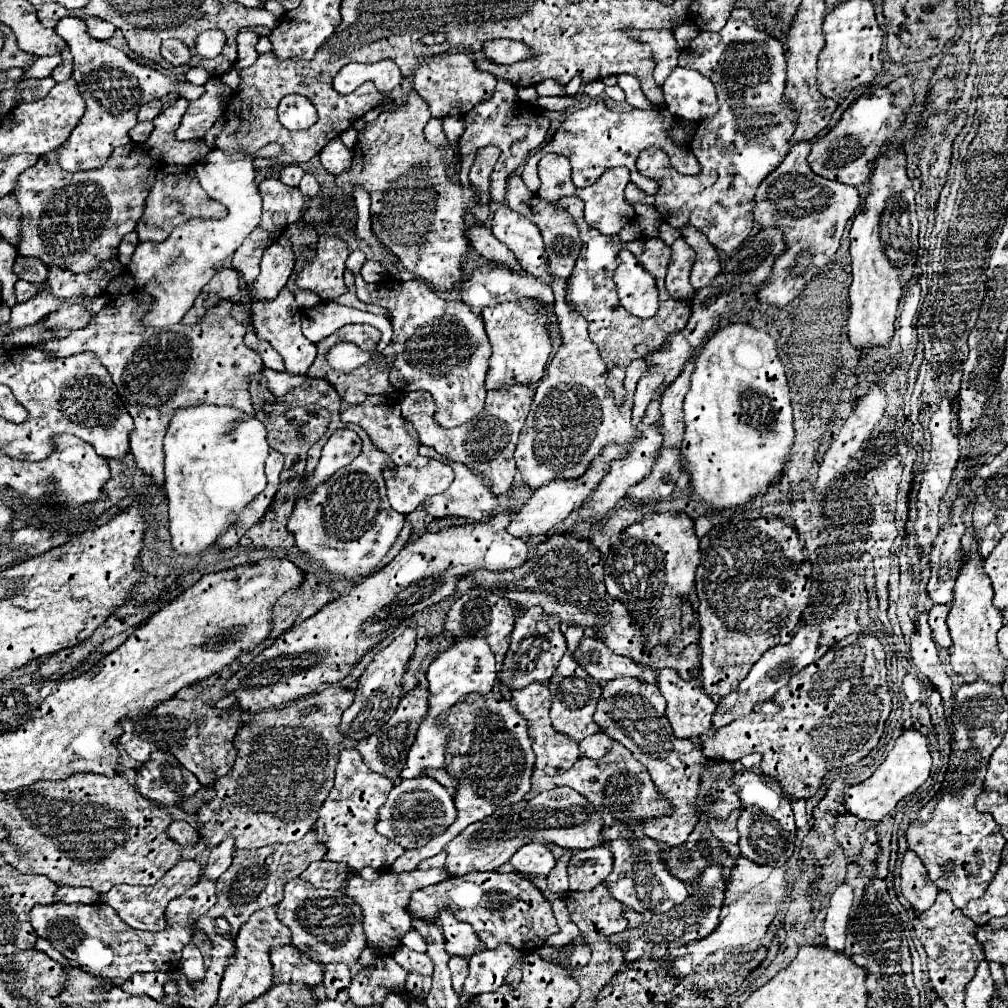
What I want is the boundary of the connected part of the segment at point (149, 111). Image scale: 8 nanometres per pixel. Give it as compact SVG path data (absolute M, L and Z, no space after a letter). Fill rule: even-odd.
M152 100L148 104L144 104L138 112L138 122L146 122L146 120L154 120L162 110L162 102L160 100Z

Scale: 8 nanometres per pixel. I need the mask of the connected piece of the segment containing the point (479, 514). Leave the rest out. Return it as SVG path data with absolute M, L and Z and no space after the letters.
M448 462L456 478L450 488L438 496L424 500L424 510L434 518L462 516L466 520L486 520L498 506L498 498L480 480L480 476L468 470L460 462Z

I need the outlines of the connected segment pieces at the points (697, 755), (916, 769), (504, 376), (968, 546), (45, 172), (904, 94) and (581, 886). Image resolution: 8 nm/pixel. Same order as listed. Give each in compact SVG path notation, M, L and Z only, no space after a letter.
M622 676L606 682L606 686L602 688L594 720L596 724L600 724L600 732L624 744L636 756L636 760L640 760L648 768L648 774L654 780L656 788L672 806L670 814L644 820L644 834L660 844L678 846L688 840L698 822L696 800L702 796L700 778L708 764L708 758L702 754L702 746L698 742L678 740L674 736L664 710L664 696L660 696L656 684Z
M906 730L898 736L894 748L886 756L886 760L876 768L876 772L864 780L862 784L850 786L844 796L844 806L850 814L862 818L862 820L882 820L888 812L894 810L894 806L914 794L930 776L930 766L932 766L932 756L928 752L926 738L918 730Z
M522 298L516 302L502 302L494 308L484 308L482 318L492 344L490 370L486 376L486 390L496 390L512 384L536 384L544 376L546 362L552 352L548 334L548 310L540 300Z
M972 504L962 514L966 524L966 534L962 536L962 552L964 552L964 566L956 578L954 586L954 604L948 614L948 628L954 640L950 664L956 674L964 678L964 682L972 682L982 678L988 684L1002 684L1004 682L1004 656L998 650L996 634L1004 626L1002 612L992 604L992 584L988 576L982 572L982 560L978 558L978 542L972 530Z
M134 142L116 148L104 168L76 174L60 168L58 148L46 152L20 176L14 188L22 210L18 254L40 258L48 266L56 264L76 274L96 270L102 260L116 254L120 240L142 218L156 168L158 162Z
M902 76L886 88L876 88L870 94L860 96L852 106L848 106L842 120L826 136L812 142L812 152L808 156L810 168L822 178L842 184L860 186L866 182L882 146L888 144L888 140L900 128L904 114L908 114L910 106L914 104L912 82L912 76Z
M606 846L580 850L568 864L570 890L588 892L596 884L602 884L612 872L612 852Z

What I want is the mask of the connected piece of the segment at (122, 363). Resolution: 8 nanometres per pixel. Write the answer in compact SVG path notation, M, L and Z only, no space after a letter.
M130 292L112 298L90 322L88 326L70 332L66 338L56 338L52 330L44 328L42 322L32 324L28 328L16 328L8 332L8 338L4 338L4 348L18 348L18 346L40 346L54 356L72 356L78 352L94 352L98 360L106 366L110 372L118 394L128 410L128 414L134 418L134 432L130 436L130 452L136 458L138 468L142 468L146 474L150 474L158 486L164 482L164 452L162 452L162 440L168 428L170 418L174 412L182 406L194 406L194 404L216 404L216 406L234 406L238 410L244 410L248 414L254 414L254 408L250 404L248 394L248 374L262 370L260 354L244 344L244 324L234 320L230 316L232 302L220 302L218 306L210 308L200 324L186 326L176 324L172 328L142 328L138 320L150 310L152 298L142 292Z

